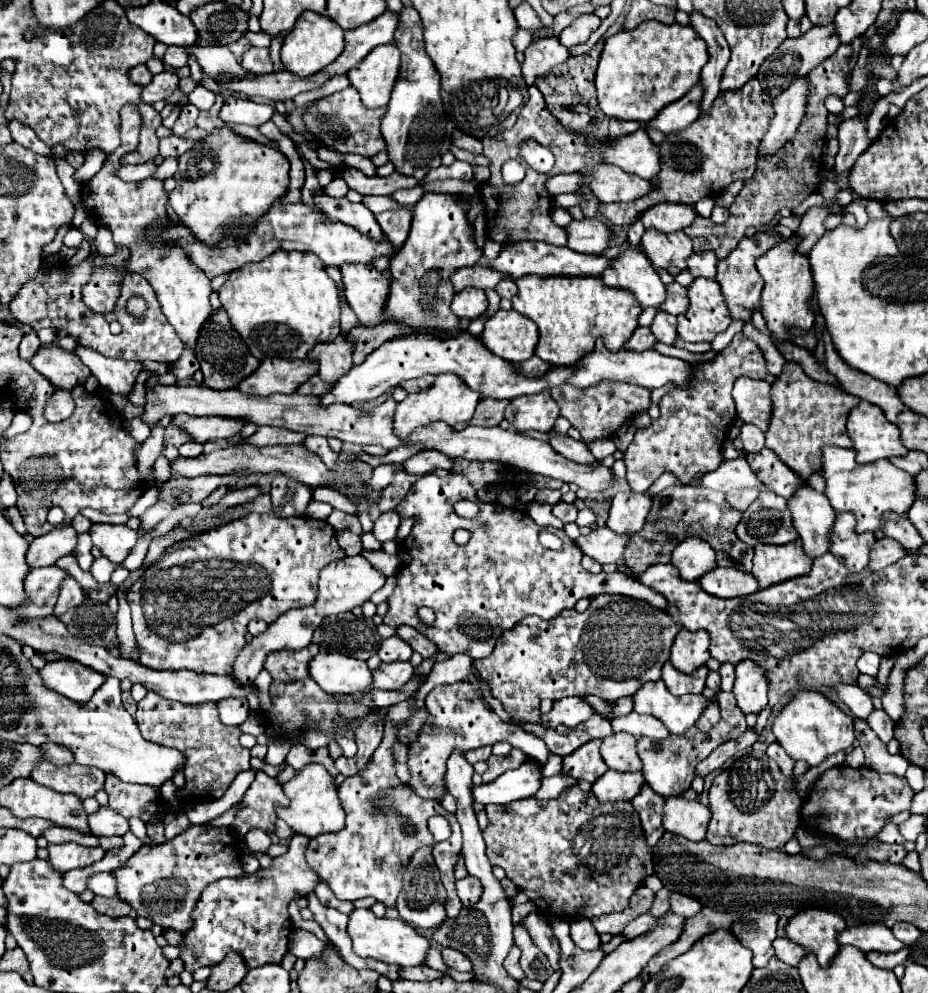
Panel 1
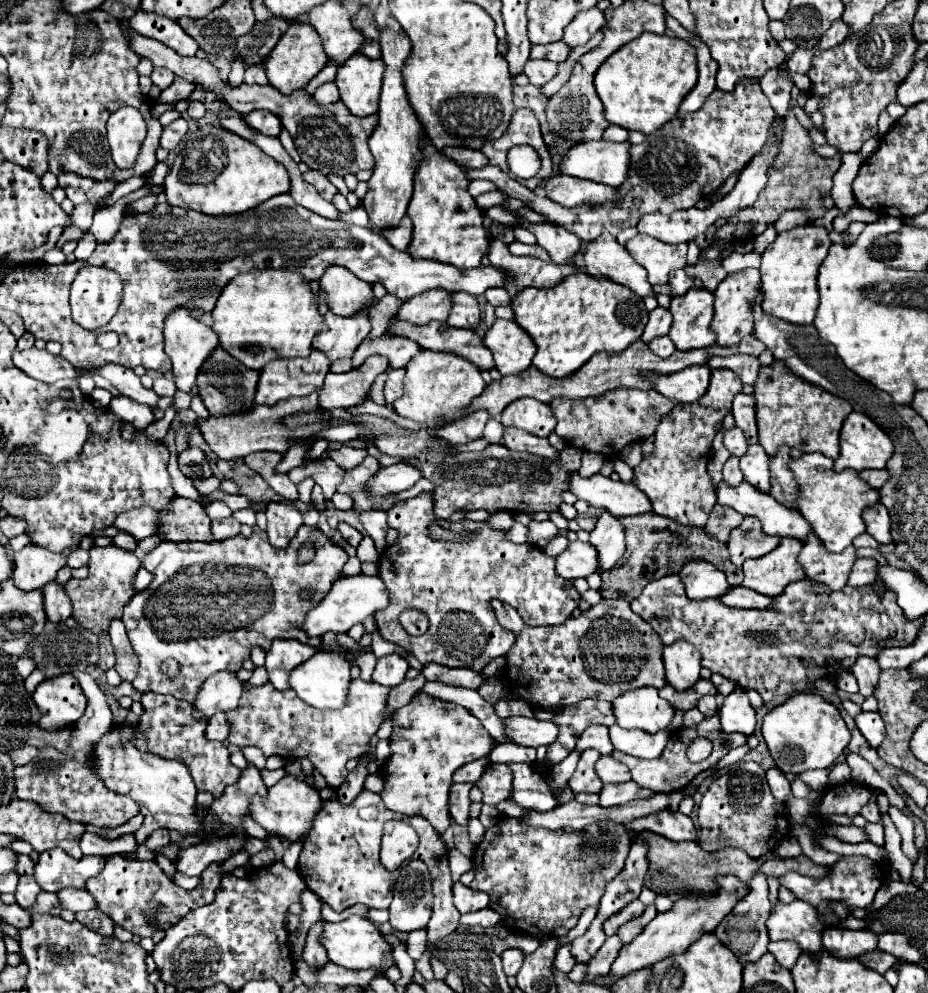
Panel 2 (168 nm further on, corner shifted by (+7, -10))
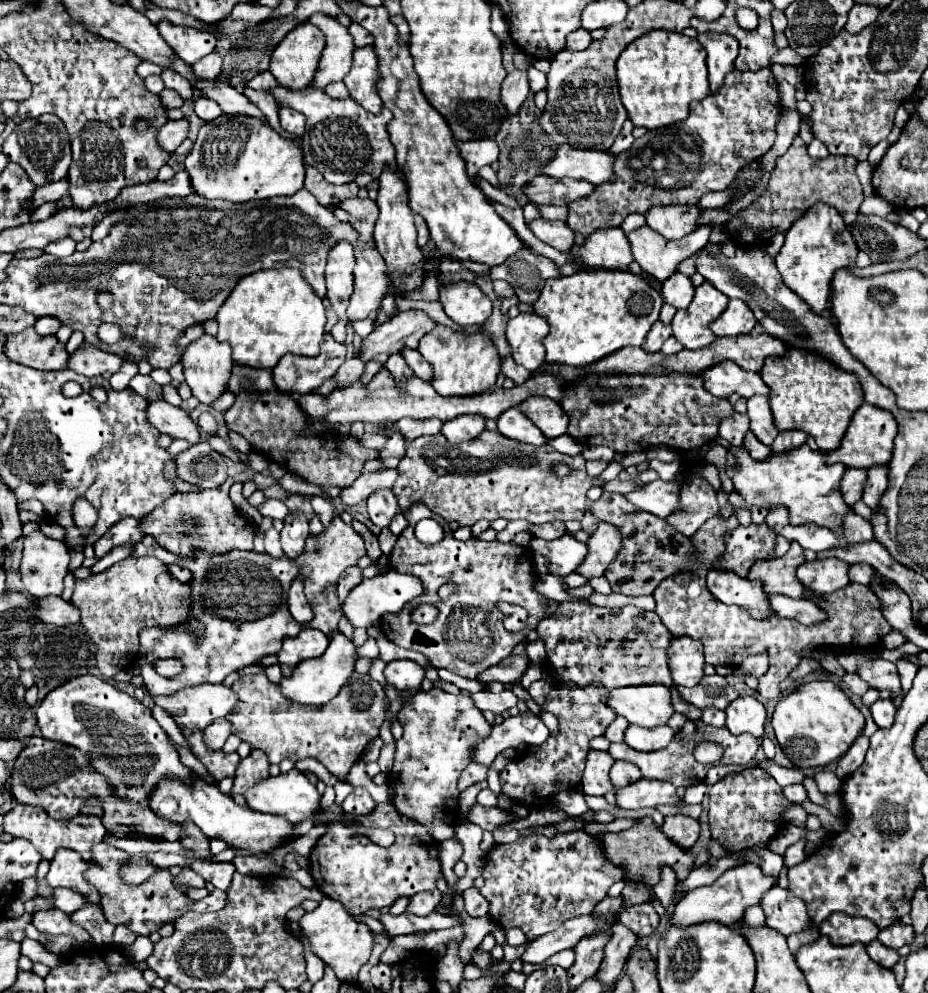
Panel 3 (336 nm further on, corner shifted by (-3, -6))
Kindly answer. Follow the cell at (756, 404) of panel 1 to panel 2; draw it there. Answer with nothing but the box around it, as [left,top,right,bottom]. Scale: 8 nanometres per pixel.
[733,394,757,444]

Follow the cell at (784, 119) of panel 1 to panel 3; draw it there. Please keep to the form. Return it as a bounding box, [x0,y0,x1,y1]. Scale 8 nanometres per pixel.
[645,206,703,240]

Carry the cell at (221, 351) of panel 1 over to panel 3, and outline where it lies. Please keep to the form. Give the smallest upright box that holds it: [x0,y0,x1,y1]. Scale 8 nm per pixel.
[225,364,377,488]

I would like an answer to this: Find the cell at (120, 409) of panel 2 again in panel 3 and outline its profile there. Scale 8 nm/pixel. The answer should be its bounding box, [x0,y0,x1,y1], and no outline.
[147,400,201,444]

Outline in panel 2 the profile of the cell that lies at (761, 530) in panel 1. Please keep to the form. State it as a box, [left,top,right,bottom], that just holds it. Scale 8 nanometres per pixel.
[727,518,779,566]

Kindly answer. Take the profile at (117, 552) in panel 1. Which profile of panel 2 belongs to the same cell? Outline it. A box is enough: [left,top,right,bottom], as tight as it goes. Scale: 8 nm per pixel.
[65,546,141,672]

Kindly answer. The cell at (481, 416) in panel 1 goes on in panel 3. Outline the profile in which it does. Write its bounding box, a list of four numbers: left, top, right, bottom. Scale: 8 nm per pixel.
[441,416,485,444]

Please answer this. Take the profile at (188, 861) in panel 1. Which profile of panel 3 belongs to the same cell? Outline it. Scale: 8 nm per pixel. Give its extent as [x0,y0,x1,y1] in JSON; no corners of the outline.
[85,842,227,936]

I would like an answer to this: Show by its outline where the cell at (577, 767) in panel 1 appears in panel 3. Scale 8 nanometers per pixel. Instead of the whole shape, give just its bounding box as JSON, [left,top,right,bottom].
[581,750,613,796]

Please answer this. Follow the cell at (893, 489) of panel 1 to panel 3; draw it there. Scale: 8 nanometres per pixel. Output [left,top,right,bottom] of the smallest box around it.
[727,444,851,532]

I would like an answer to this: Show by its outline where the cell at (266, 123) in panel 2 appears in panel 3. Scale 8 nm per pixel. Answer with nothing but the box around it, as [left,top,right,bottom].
[279,108,305,134]

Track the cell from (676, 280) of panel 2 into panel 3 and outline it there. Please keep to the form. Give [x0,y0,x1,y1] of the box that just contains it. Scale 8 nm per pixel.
[661,272,695,308]

